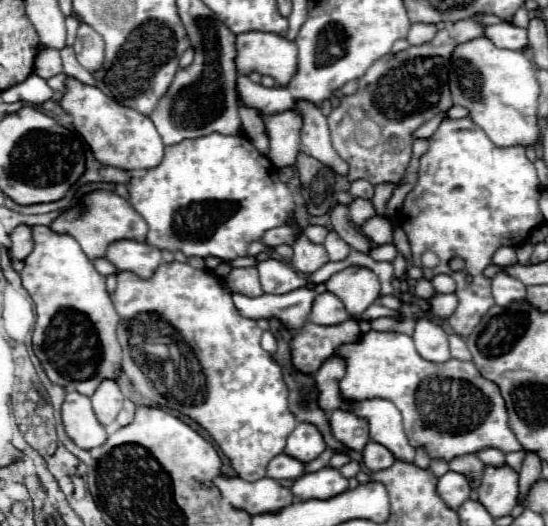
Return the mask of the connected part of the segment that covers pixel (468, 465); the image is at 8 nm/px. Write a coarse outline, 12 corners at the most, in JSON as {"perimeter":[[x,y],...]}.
{"perimeter":[[475,455],[457,457],[449,469],[467,477],[471,489],[477,489],[485,463]]}

